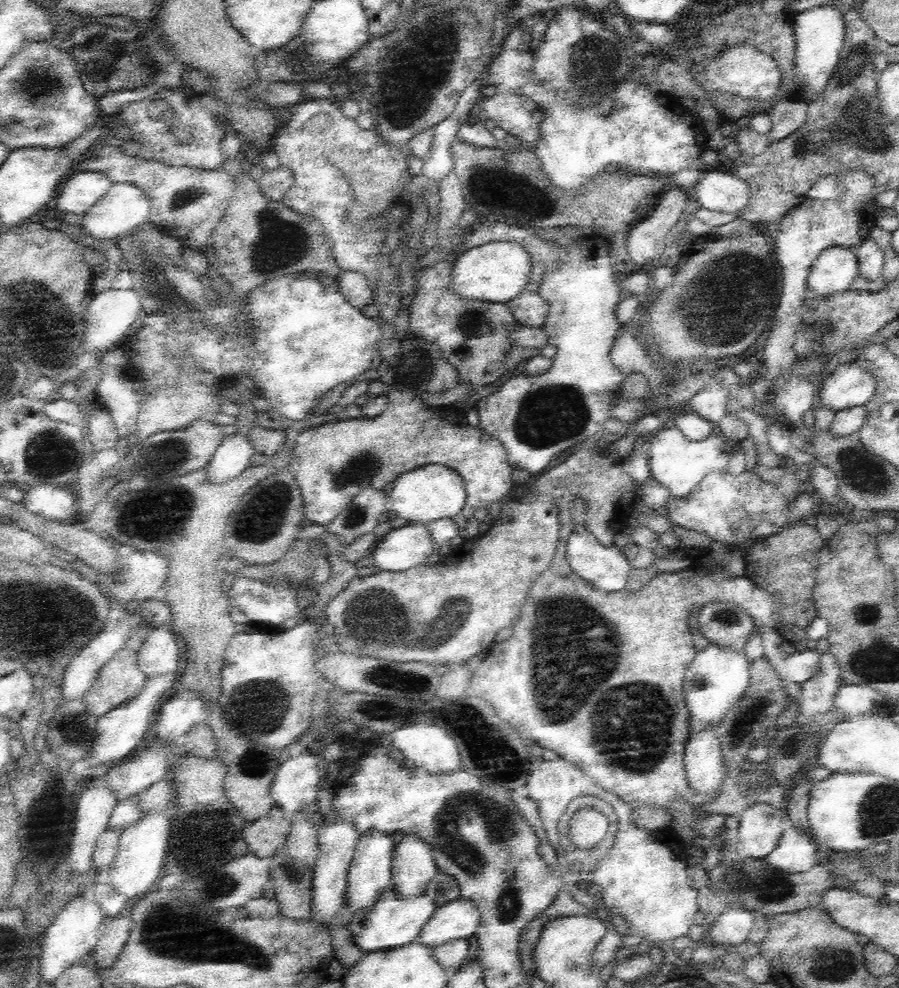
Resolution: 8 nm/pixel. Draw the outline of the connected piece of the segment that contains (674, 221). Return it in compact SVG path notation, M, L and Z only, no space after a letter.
M671 185L667 188L662 198L656 203L656 208L646 216L646 218L639 222L628 234L627 234L627 259L634 264L646 264L654 258L662 258L662 260L672 260L672 258L680 258L682 252L680 250L670 250L666 247L666 236L675 230L675 227L679 225L687 216L684 216L685 207L689 204L689 195L692 190L684 190L678 188L678 186Z

